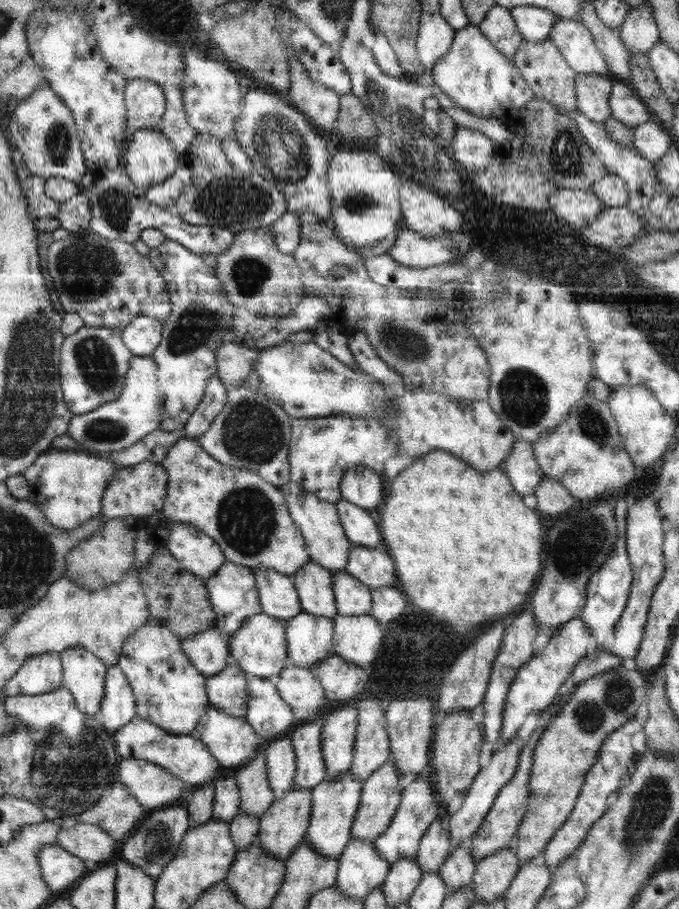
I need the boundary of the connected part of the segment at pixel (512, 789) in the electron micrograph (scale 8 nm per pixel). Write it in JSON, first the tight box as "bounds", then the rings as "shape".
{"bounds":[467,724,540,863],"shape":[[[538,724],[536,730],[530,734],[530,740],[525,743],[524,748],[520,752],[518,768],[512,775],[512,779],[498,792],[496,801],[484,817],[481,827],[467,842],[470,853],[472,853],[472,857],[474,857],[476,863],[480,862],[483,858],[490,858],[490,856],[496,855],[496,852],[500,851],[501,848],[511,846],[511,843],[514,842],[517,828],[527,809],[528,796],[530,796],[530,773],[533,752],[538,740],[540,740],[540,736],[540,724]]]}

